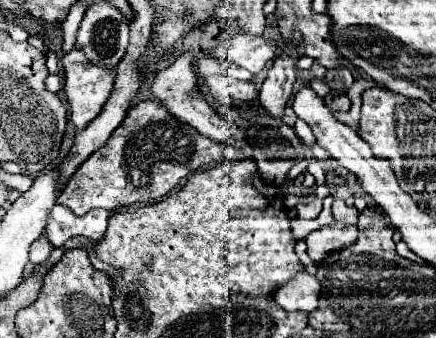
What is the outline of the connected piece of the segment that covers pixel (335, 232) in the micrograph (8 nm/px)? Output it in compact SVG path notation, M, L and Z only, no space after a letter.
M321 228L317 232L311 232L307 238L307 254L313 260L315 266L319 266L329 254L345 250L357 242L357 228Z

